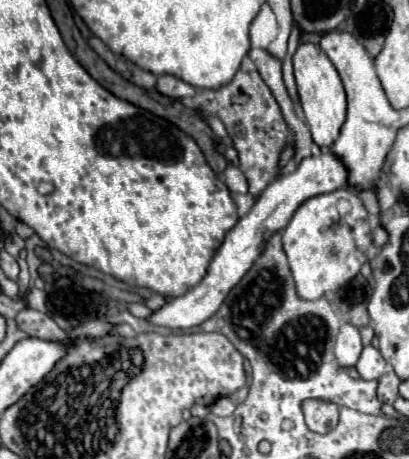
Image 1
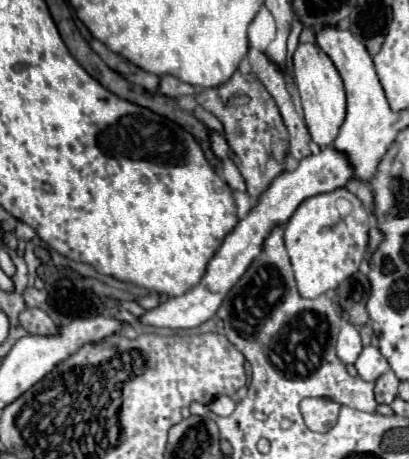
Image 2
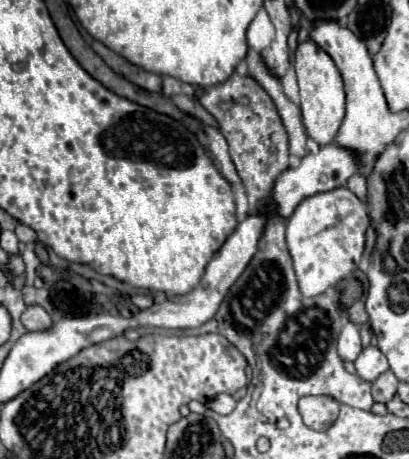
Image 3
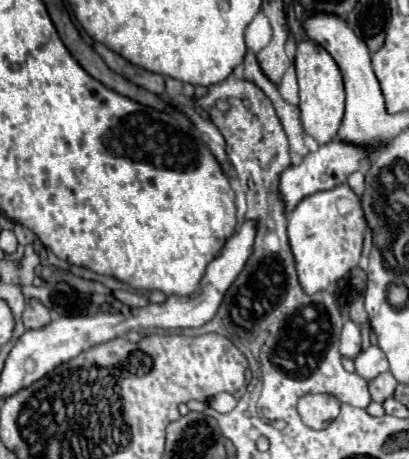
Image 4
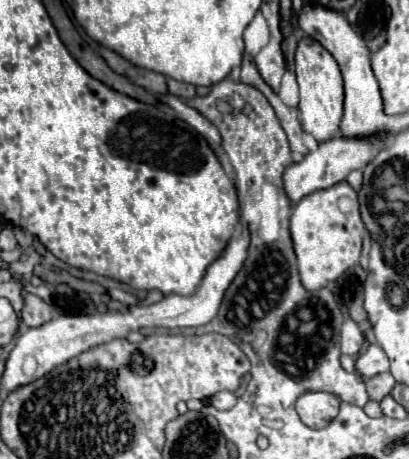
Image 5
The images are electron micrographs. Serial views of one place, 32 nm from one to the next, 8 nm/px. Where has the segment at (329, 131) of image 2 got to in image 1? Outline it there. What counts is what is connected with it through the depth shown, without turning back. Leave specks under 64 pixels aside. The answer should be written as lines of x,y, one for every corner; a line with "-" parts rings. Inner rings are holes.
310,42
300,44
294,54
294,76
296,76
300,104
302,104
306,122
310,126
312,138
320,148
330,148
340,136
340,128
346,120
346,94
342,88
342,80
334,64
326,56
326,52

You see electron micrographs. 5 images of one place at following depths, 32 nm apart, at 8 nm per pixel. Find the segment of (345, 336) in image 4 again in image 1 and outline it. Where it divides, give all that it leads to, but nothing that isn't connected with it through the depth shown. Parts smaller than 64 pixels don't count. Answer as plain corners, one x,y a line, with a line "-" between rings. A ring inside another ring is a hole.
344,324
338,332
336,338
336,348
334,348
334,356
338,360
338,366
348,370
352,368
362,352
362,342
360,342
360,332
358,328
354,328
352,324

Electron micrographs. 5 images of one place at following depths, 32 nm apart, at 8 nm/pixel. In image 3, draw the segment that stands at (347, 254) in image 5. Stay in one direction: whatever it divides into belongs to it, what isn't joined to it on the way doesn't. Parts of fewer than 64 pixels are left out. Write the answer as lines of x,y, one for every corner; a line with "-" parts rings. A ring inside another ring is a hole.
346,186
332,192
320,192
298,204
286,226
286,244
304,296
324,294
358,268
364,254
368,226
370,218
366,206

